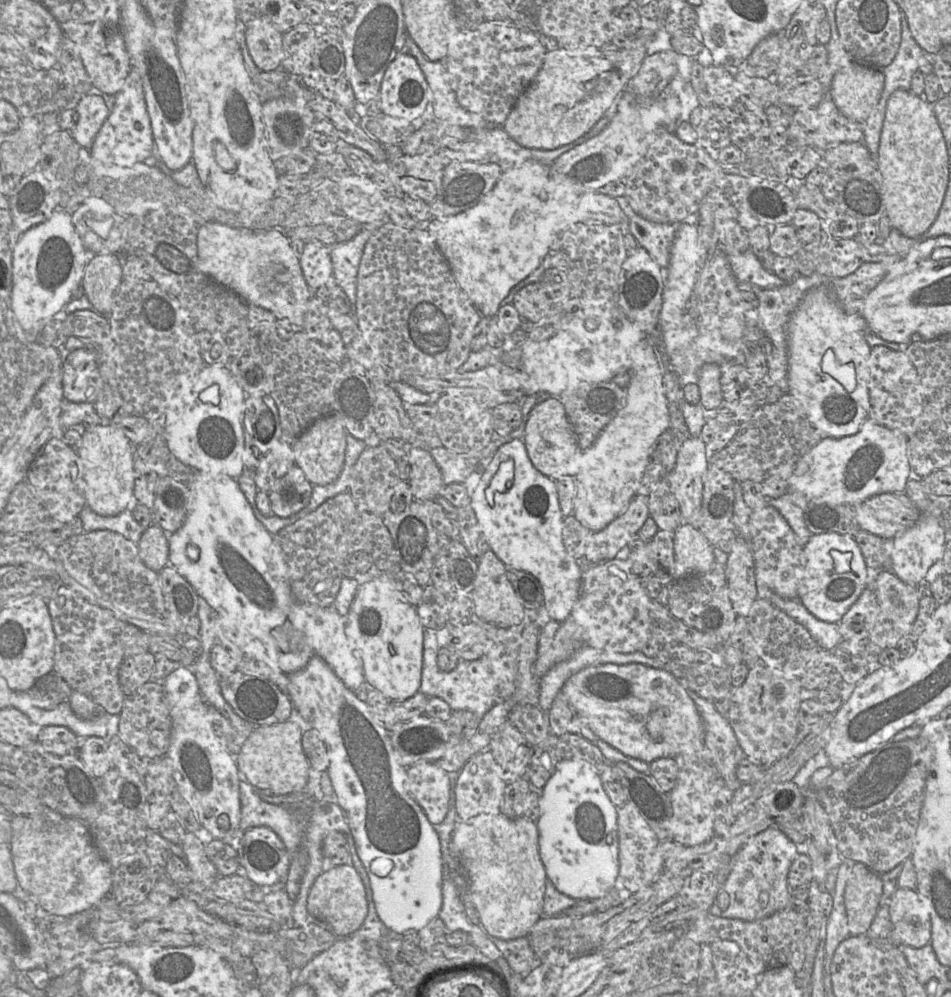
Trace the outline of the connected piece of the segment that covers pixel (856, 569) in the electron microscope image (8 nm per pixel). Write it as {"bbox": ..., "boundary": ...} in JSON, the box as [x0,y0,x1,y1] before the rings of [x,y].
{"bbox":[798,534,869,623],"boundary":[[[812,534],[803,546],[804,569],[798,599],[817,619],[838,623],[869,585],[864,557],[852,535]]]}

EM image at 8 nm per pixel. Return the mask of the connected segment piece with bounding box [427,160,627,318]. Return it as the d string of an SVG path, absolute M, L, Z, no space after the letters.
M526 160L514 167L504 167L503 173L495 187L473 207L449 217L432 217L427 222L427 229L433 237L438 249L447 260L455 281L465 292L470 301L478 309L483 317L494 318L503 305L503 300L509 292L527 276L529 276L542 262L543 258L551 253L551 246L560 238L560 234L575 224L602 223L607 225L620 224L627 221L627 217L617 200L599 191L577 191L564 188L562 184L556 184L549 177L549 165L534 160Z

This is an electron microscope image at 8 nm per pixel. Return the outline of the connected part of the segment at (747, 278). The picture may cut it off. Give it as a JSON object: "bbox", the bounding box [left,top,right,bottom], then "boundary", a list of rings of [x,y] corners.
{"bbox":[728,249,785,289],"boundary":[[[751,249],[728,257],[738,282],[749,283],[762,289],[775,288],[785,283],[773,271],[766,270]]]}

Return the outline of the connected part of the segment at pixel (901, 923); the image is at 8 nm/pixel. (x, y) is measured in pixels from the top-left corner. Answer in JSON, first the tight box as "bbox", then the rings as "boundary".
{"bbox":[885,886,931,948],"boundary":[[[897,886],[885,903],[889,907],[893,931],[901,944],[921,948],[931,943],[930,913],[917,890]]]}

